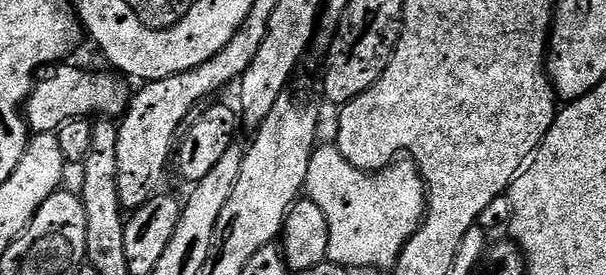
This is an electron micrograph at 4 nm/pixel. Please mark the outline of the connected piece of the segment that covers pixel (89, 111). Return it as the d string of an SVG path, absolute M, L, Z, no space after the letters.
M57 65L48 72L45 80L38 82L30 93L23 108L26 123L33 133L56 133L61 126L72 119L82 117L120 117L125 114L125 108L129 106L131 98L130 84L120 74L104 75L101 71L80 71L77 67L65 67L69 65Z

